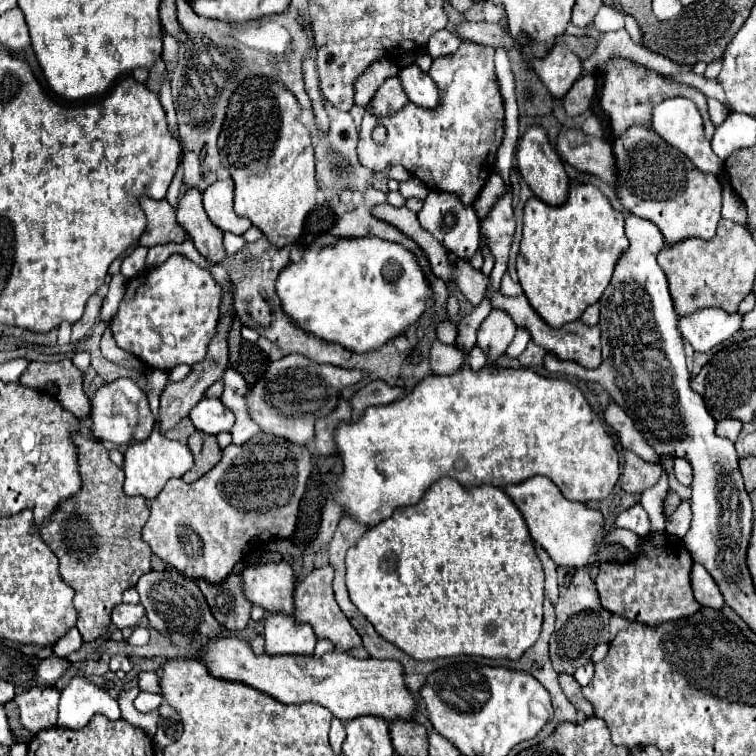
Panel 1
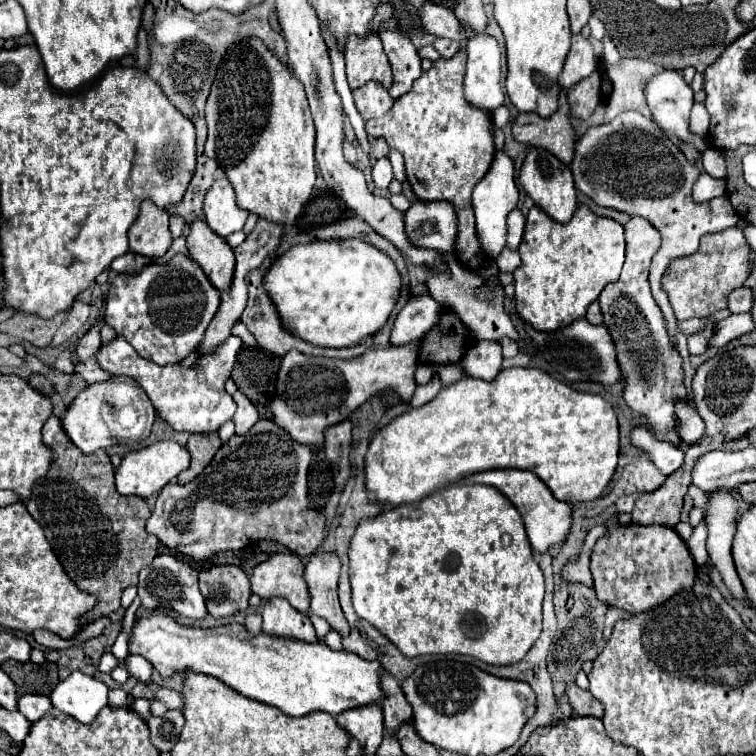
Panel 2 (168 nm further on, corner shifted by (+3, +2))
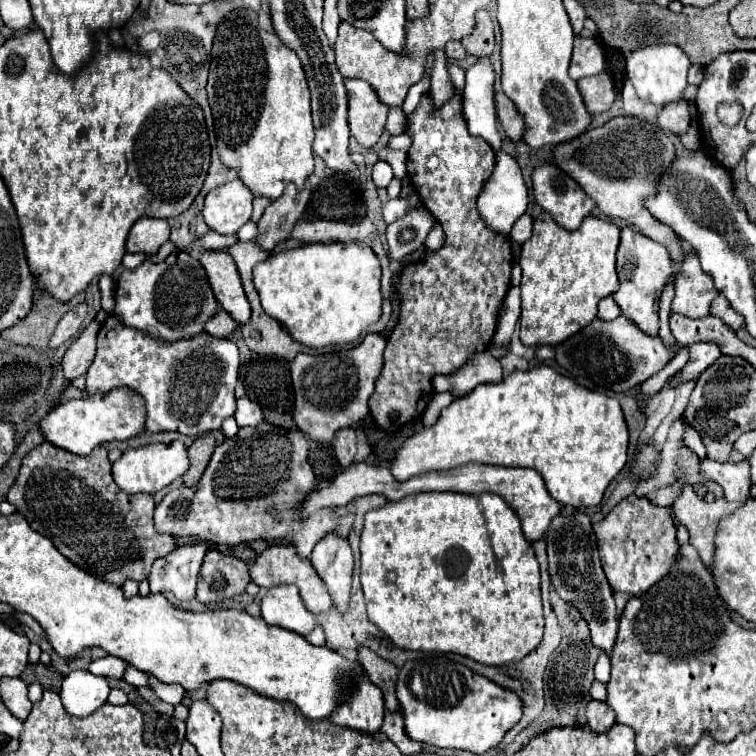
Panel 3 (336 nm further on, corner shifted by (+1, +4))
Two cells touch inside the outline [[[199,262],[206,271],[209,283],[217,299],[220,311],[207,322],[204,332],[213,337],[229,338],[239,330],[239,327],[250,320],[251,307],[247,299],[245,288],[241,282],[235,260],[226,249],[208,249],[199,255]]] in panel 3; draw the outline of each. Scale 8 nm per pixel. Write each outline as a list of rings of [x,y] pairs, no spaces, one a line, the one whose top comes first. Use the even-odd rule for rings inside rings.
[[[208,249],[199,255],[220,308],[242,326],[250,320],[251,307],[235,260],[226,249]]]
[[[220,308],[219,313],[205,325],[204,332],[213,337],[229,338],[239,330],[240,325]]]

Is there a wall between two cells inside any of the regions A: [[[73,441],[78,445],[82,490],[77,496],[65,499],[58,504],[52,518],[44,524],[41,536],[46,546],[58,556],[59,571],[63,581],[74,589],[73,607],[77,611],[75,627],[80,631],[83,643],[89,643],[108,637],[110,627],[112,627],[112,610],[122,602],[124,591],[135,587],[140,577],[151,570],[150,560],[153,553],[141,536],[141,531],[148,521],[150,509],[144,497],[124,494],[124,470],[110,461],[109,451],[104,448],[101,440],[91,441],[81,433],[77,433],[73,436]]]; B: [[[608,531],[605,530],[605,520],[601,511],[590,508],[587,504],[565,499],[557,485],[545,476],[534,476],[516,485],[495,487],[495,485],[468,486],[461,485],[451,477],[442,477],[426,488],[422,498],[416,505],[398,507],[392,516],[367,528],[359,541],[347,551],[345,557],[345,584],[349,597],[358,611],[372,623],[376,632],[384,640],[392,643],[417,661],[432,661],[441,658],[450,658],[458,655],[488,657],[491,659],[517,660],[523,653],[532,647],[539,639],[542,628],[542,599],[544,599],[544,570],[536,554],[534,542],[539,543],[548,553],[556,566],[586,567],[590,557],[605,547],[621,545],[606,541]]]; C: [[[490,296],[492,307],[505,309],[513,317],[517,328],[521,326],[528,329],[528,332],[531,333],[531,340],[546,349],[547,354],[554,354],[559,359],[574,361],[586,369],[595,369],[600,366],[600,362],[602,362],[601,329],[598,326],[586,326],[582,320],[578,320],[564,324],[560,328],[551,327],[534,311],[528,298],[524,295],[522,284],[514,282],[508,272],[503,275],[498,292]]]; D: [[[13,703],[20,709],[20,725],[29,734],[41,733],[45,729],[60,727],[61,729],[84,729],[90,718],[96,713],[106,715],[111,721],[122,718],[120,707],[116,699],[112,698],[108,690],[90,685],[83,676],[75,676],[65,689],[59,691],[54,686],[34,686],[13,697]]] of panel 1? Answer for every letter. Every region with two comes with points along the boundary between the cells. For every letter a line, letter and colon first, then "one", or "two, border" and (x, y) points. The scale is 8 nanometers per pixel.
A: one
B: two, border (503, 488), (503, 491), (524, 519), (533, 542)
C: two, border (499, 289), (508, 296), (523, 295)
D: two, border (61, 691), (56, 717), (57, 726)

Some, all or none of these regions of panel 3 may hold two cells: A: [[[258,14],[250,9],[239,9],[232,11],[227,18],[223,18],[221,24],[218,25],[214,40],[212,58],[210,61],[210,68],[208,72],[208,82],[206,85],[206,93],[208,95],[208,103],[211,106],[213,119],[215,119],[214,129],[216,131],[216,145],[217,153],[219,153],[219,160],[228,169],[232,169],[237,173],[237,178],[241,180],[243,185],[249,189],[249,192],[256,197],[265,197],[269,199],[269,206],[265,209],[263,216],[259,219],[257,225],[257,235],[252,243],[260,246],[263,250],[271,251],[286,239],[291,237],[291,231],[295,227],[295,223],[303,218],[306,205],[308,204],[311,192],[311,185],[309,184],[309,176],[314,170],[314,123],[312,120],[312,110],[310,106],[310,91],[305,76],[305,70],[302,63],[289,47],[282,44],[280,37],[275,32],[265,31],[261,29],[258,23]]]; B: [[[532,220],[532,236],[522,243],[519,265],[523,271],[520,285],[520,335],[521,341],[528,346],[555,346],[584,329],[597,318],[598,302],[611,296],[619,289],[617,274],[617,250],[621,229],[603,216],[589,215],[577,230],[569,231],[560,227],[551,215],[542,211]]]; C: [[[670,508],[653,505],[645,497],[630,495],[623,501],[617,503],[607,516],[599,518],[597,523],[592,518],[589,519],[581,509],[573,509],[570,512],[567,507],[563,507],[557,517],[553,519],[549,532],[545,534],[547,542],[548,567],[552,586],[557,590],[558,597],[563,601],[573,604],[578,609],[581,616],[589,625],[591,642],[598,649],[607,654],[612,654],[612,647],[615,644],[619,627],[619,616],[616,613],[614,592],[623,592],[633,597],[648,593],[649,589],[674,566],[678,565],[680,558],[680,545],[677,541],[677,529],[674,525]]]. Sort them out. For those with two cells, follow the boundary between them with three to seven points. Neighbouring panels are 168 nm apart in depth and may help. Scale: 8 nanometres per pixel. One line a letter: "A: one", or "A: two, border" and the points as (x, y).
A: two, border (308, 183), (301, 189), (290, 183), (277, 198), (270, 202)
B: one
C: two, border (593, 520), (591, 526), (595, 536), (600, 564), (604, 577), (613, 592)

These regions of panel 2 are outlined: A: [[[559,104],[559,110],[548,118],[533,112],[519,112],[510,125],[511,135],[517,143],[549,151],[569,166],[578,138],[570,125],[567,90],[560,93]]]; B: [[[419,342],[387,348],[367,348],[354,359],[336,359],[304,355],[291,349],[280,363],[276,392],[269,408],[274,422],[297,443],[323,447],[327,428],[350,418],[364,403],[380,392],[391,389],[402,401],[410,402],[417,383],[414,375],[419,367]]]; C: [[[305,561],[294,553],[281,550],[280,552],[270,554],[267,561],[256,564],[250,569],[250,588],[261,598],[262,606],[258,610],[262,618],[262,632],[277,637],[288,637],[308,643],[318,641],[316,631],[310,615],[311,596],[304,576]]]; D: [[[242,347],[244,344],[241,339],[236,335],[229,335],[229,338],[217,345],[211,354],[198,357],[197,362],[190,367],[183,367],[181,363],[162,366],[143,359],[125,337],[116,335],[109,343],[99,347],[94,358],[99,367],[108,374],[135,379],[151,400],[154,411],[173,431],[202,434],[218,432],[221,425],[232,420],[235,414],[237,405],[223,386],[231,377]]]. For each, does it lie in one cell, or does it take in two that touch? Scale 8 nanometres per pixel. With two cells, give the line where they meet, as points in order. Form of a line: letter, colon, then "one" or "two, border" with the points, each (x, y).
A: one
B: one
C: two, border (263, 601), (272, 596), (282, 596), (297, 610), (309, 615)
D: one

